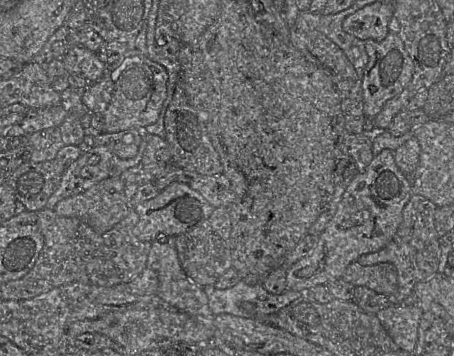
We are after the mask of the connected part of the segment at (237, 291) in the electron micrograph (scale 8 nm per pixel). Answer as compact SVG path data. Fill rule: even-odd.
M243 280L229 289L221 290L215 286L206 286L203 289L214 316L229 314L249 319L261 319L275 314L305 296L305 292L292 290L273 295L262 283L249 284Z

